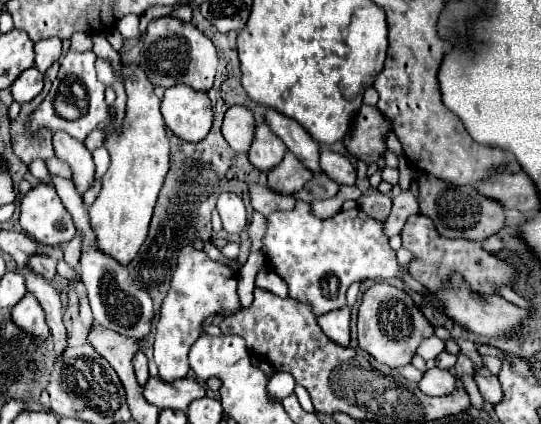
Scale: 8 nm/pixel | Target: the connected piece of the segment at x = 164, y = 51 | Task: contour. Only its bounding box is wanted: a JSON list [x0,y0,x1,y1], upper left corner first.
[139,17,219,91]

